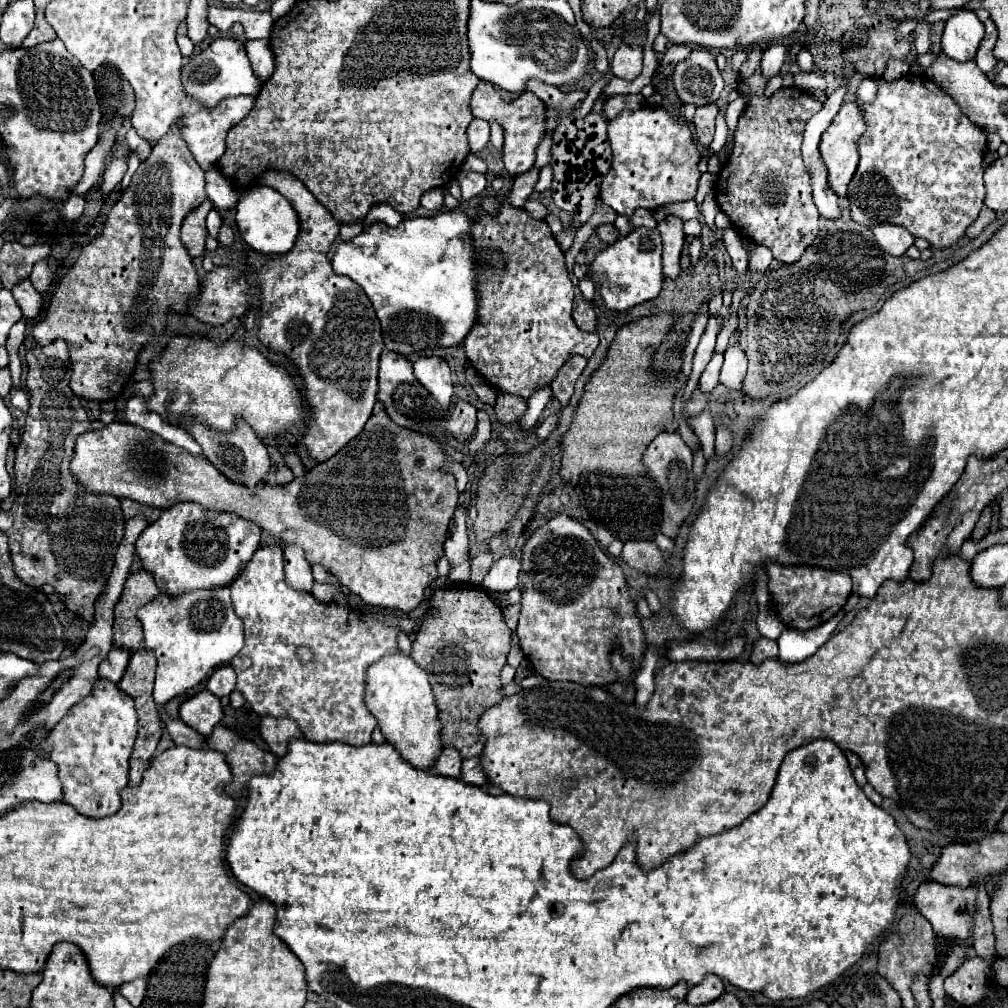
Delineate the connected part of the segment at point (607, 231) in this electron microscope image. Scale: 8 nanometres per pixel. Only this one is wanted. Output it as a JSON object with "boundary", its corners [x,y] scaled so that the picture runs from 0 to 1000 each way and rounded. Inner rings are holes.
{"boundary":[[[607,222],[594,223],[590,228],[592,234],[602,242],[610,241],[614,236],[614,231]]]}

